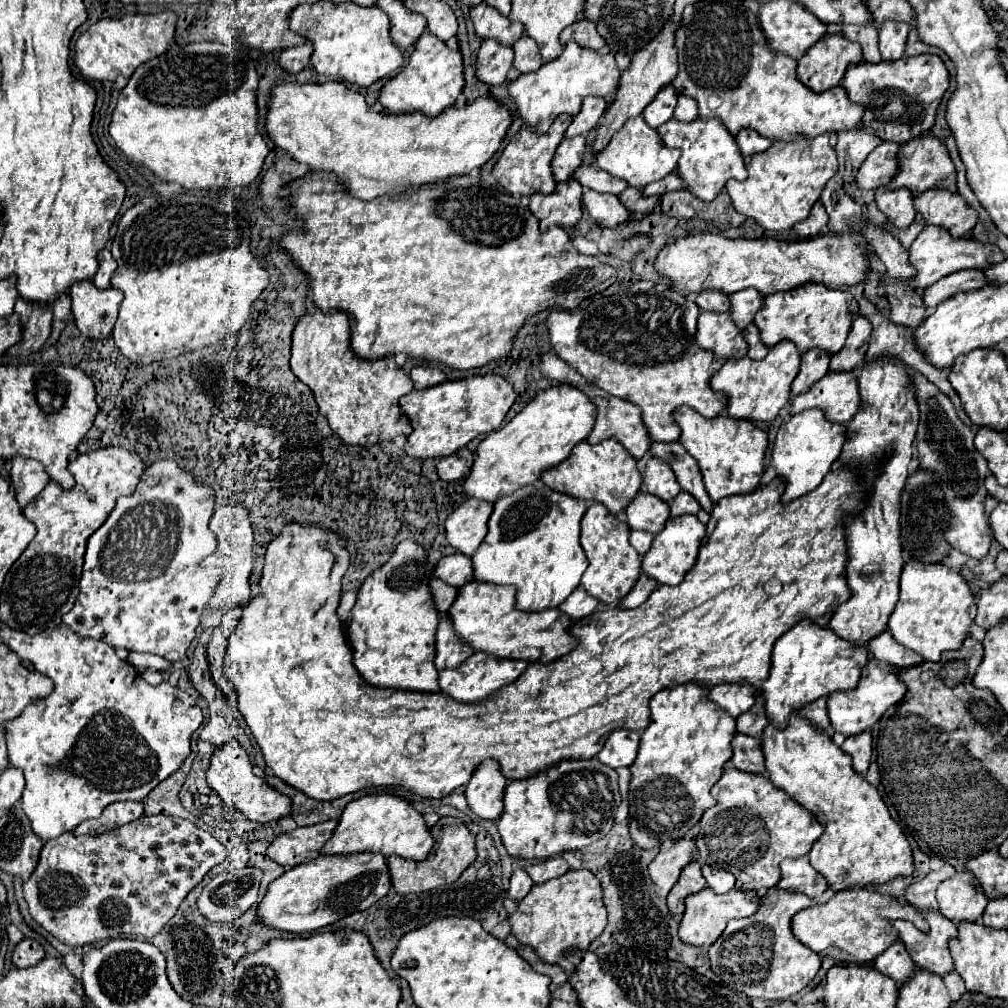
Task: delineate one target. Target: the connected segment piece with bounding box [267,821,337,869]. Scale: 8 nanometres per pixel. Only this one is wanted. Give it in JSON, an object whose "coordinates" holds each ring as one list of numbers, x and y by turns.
{"coordinates":[[325,821,311,827,299,827,293,835,283,833,269,845,267,855,287,869,313,861,321,855,321,847,333,835,335,827,337,821]]}

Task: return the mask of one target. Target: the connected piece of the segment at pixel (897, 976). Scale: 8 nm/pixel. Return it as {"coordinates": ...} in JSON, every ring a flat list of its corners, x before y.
{"coordinates":[[895,941,885,953,877,955,873,961,873,967,877,971,881,971,883,975,895,979,897,985,903,985,915,969,915,965,913,965,913,961,901,941]]}

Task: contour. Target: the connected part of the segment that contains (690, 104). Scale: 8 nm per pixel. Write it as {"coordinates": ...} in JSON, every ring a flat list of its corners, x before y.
{"coordinates":[[679,95,679,101,677,101,677,107,675,107,675,119,679,121,695,121,699,117,697,113,697,103,685,95]]}

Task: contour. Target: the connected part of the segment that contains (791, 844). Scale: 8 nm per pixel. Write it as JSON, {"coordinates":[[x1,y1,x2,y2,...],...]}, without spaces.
{"coordinates":[[735,733,731,747,733,767,727,767,713,785,711,795,717,803,699,821,701,829,695,839,699,861,733,873,737,889,771,889,781,877,779,863,787,857,797,859,807,855,821,837,823,825,785,791,773,787,765,775,755,775,765,771,759,739]]}

